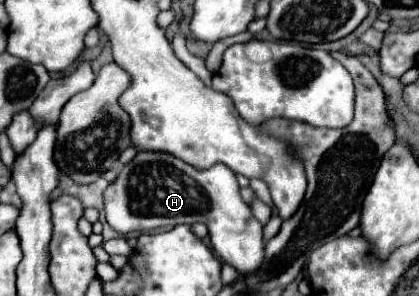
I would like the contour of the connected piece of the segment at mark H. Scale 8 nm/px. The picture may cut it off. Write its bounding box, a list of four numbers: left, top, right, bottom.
[103,152,263,276]

